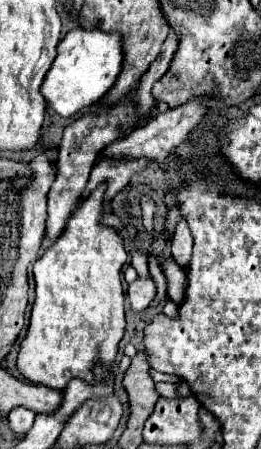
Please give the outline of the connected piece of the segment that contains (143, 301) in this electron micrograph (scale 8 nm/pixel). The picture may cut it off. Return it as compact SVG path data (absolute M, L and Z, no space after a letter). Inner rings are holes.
M137 278L127 288L127 296L129 296L133 310L147 308L153 302L155 294L157 294L157 290L155 290L155 282L151 278Z

